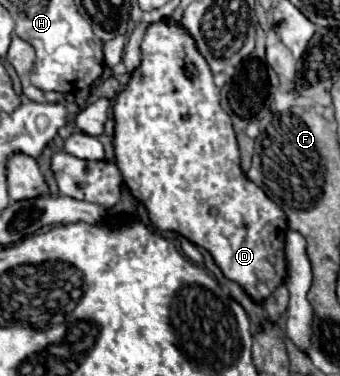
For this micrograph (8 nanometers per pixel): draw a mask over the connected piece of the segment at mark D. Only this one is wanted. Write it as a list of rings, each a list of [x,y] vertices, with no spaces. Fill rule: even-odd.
[[[168,18],[152,22],[144,34],[140,50],[142,64],[132,72],[128,86],[118,94],[112,110],[116,122],[116,166],[122,172],[124,184],[130,188],[132,196],[148,208],[150,220],[156,228],[178,232],[196,246],[206,248],[224,276],[238,282],[254,302],[262,304],[286,278],[286,216],[242,174],[236,132],[228,114],[220,108],[220,90],[214,84],[208,62],[200,56],[200,50],[196,48],[192,36],[188,36],[186,28]],[[210,204],[218,208],[216,212],[220,216],[210,216]]]

